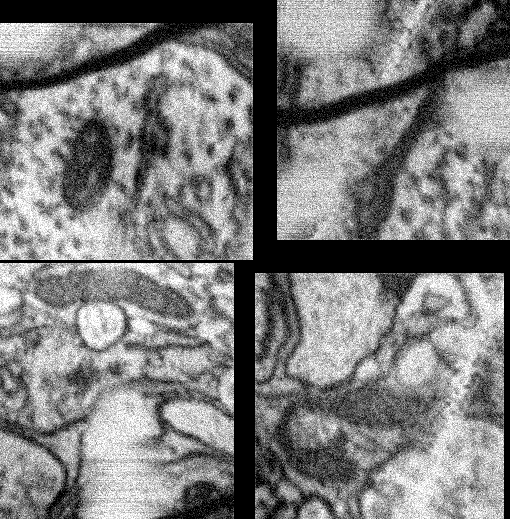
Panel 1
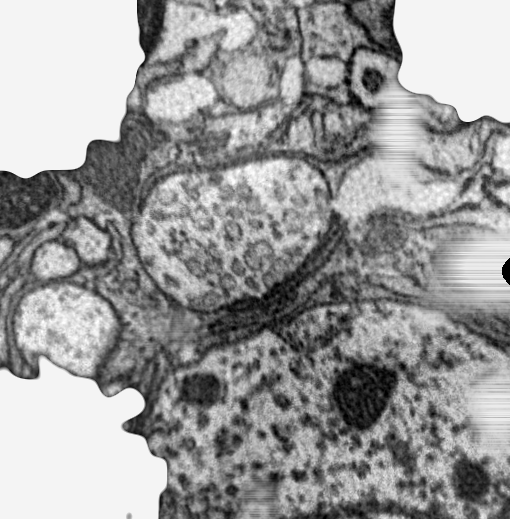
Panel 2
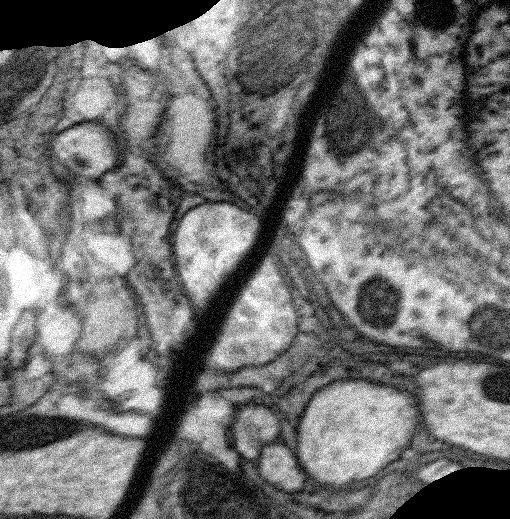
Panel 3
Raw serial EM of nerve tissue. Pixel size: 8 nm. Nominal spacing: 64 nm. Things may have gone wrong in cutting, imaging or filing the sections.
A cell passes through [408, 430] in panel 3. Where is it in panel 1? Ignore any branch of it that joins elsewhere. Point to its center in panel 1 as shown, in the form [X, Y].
[335, 89]

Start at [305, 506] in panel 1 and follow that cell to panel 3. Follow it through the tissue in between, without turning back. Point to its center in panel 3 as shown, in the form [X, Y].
[256, 425]

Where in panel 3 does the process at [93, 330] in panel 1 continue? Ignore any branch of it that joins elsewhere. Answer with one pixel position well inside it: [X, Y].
[85, 149]

